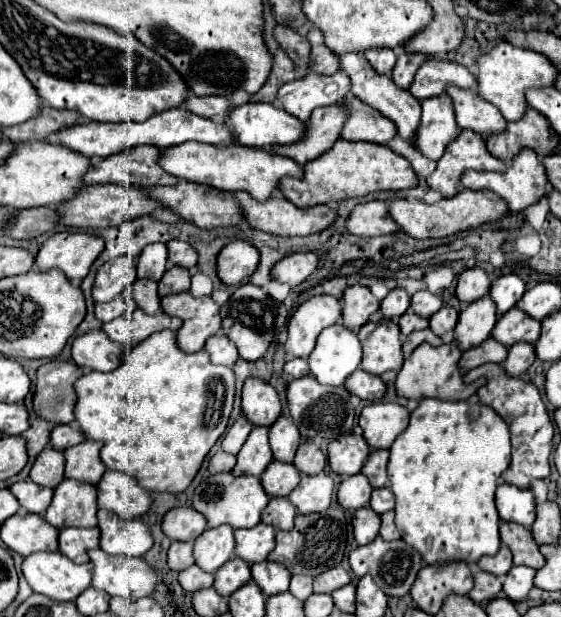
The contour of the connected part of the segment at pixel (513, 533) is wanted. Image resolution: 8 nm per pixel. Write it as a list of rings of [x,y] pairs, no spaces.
[[[501,522],[499,534],[501,534],[501,540],[513,552],[513,564],[523,564],[535,570],[543,568],[545,558],[539,552],[539,546],[533,542],[533,534],[527,528],[515,522]]]

